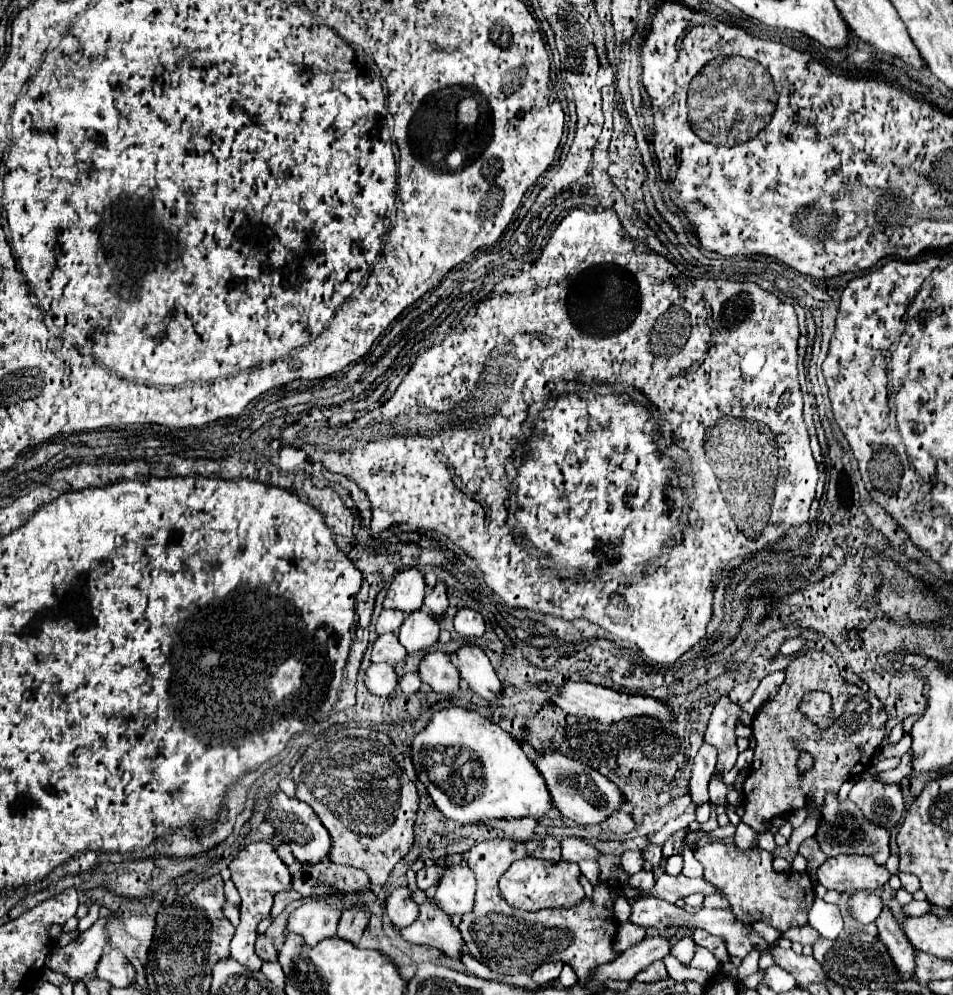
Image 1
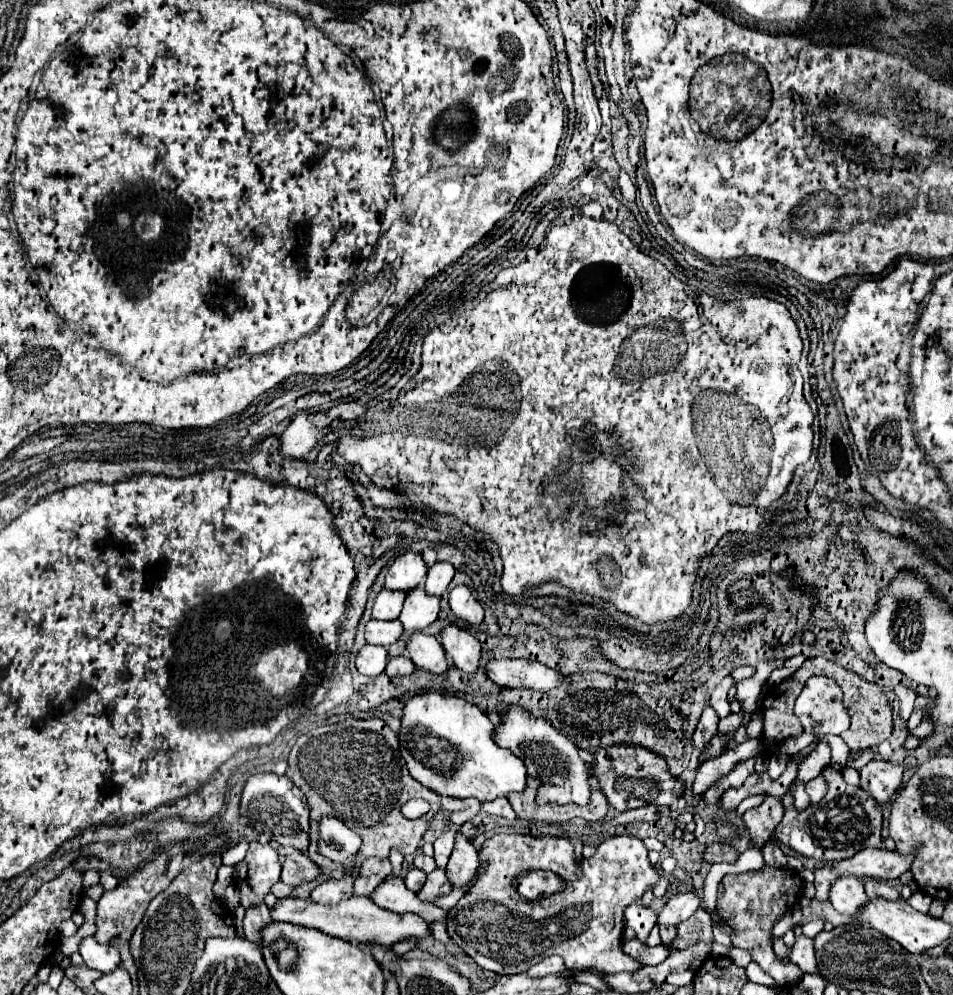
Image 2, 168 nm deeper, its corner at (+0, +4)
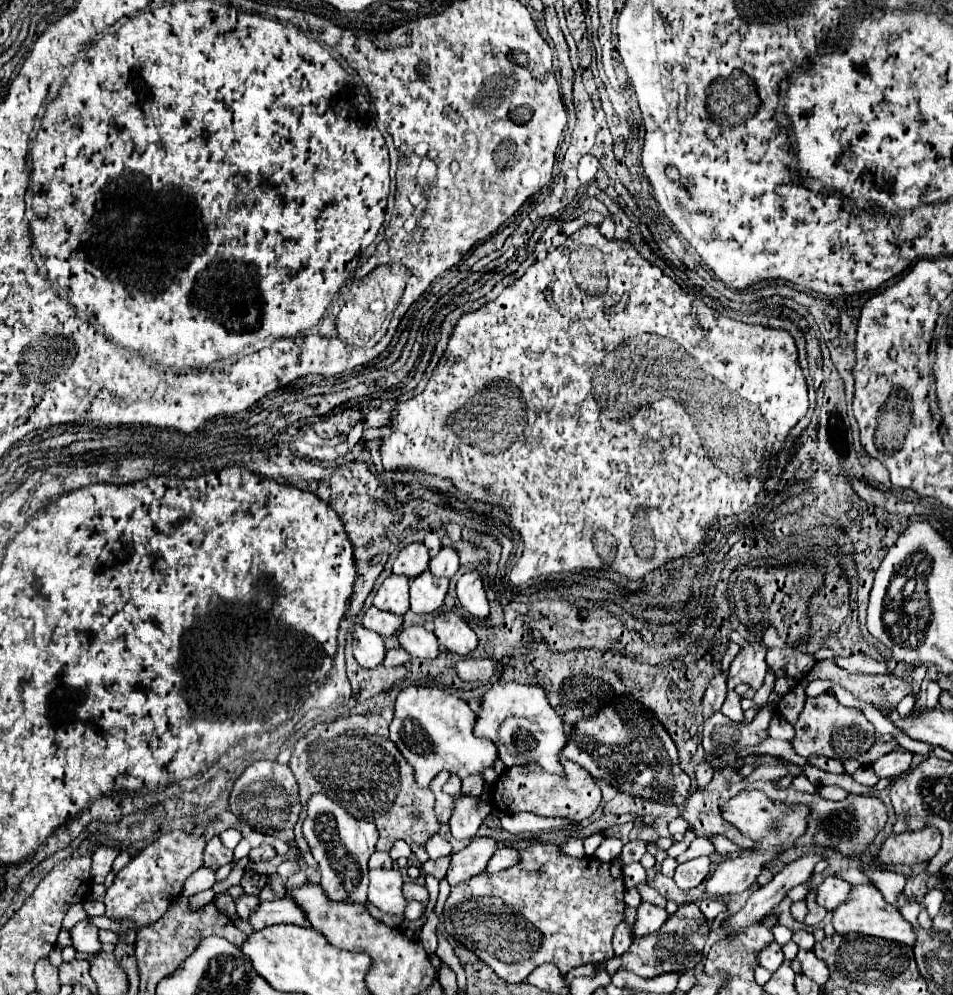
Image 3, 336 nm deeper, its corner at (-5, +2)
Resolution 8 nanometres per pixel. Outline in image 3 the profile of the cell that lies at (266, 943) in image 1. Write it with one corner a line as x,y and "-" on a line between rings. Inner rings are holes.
242,896
242,898
236,902
236,910
238,910
238,916
240,916
242,920
250,918
252,912
254,912
254,908
258,908
258,906
260,906
260,898
258,898
258,896

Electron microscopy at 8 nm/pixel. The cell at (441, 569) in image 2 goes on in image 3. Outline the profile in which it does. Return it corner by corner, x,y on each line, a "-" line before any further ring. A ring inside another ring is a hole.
442,548
436,558
430,560
430,572
436,578
452,578
458,572
458,554
452,548

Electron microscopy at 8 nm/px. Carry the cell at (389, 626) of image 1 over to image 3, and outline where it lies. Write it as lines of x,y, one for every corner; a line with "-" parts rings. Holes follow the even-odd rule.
390,574
384,584
378,588
374,596
374,606
392,612
398,616
404,616
406,610
410,608
408,604
408,578
400,578
396,574

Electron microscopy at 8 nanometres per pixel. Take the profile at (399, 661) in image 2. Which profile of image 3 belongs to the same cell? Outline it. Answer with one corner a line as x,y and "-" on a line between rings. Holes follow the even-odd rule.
394,648
394,650
388,650
386,652
386,658
384,658
384,666
386,668
394,668
394,666
402,666
410,660
410,656
402,650
402,648

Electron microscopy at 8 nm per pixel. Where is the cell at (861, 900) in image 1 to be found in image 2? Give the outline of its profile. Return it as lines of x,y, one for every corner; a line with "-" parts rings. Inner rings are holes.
841,876
831,884
829,902
841,914
855,916
863,904
867,904
867,894
863,890
863,882
855,876

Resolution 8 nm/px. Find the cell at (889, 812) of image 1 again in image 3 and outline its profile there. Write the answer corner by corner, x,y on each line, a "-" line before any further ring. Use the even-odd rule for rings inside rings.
890,752
890,754
884,754
882,758
878,758
872,768
874,768
874,774
878,778
890,778
890,780
896,780
900,778
908,768
910,768
910,762
912,762
912,754
904,754
904,752

